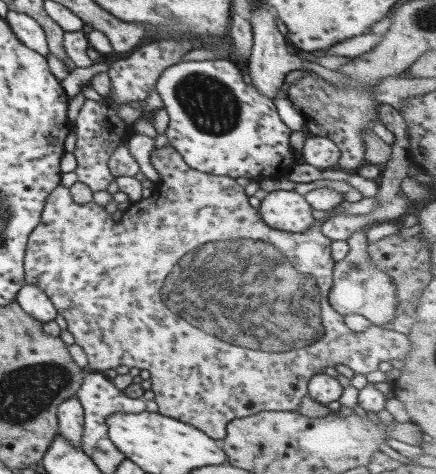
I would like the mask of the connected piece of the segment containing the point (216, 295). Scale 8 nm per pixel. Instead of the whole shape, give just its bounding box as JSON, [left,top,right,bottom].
[23,144,410,440]

